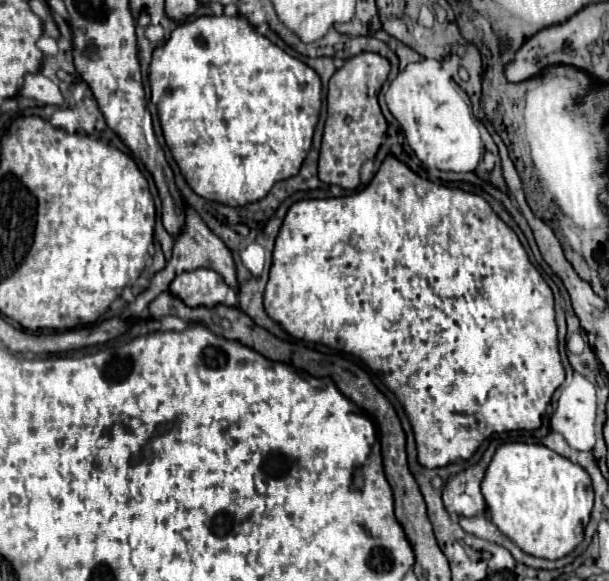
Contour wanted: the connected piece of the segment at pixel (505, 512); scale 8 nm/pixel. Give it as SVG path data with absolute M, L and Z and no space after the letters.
M509 442L499 446L481 492L495 526L523 552L547 560L559 560L581 544L593 510L589 474L543 444Z

